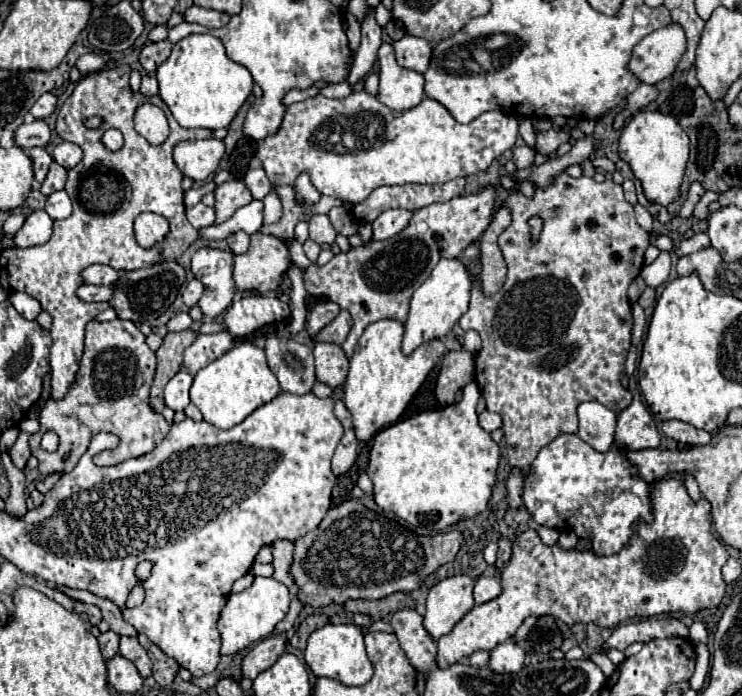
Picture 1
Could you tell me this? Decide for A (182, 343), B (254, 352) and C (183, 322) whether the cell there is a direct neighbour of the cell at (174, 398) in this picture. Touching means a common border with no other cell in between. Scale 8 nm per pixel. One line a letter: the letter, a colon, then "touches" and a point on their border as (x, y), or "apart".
A: touches (166, 385)
B: touches (190, 389)
C: apart

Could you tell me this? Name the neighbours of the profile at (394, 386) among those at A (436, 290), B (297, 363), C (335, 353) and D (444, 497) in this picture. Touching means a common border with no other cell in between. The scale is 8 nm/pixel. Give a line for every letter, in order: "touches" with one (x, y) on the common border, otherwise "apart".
A: touches (417, 346)
B: apart
C: touches (347, 374)
D: touches (384, 427)

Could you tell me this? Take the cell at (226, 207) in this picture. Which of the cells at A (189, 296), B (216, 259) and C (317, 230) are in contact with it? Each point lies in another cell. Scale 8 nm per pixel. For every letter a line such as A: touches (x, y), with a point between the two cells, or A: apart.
A: apart
B: apart
C: apart

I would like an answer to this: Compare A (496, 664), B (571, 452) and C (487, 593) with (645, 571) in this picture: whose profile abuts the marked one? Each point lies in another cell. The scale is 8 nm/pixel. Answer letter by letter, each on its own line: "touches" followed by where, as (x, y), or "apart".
A: touches (501, 642)
B: touches (631, 528)
C: touches (495, 596)

